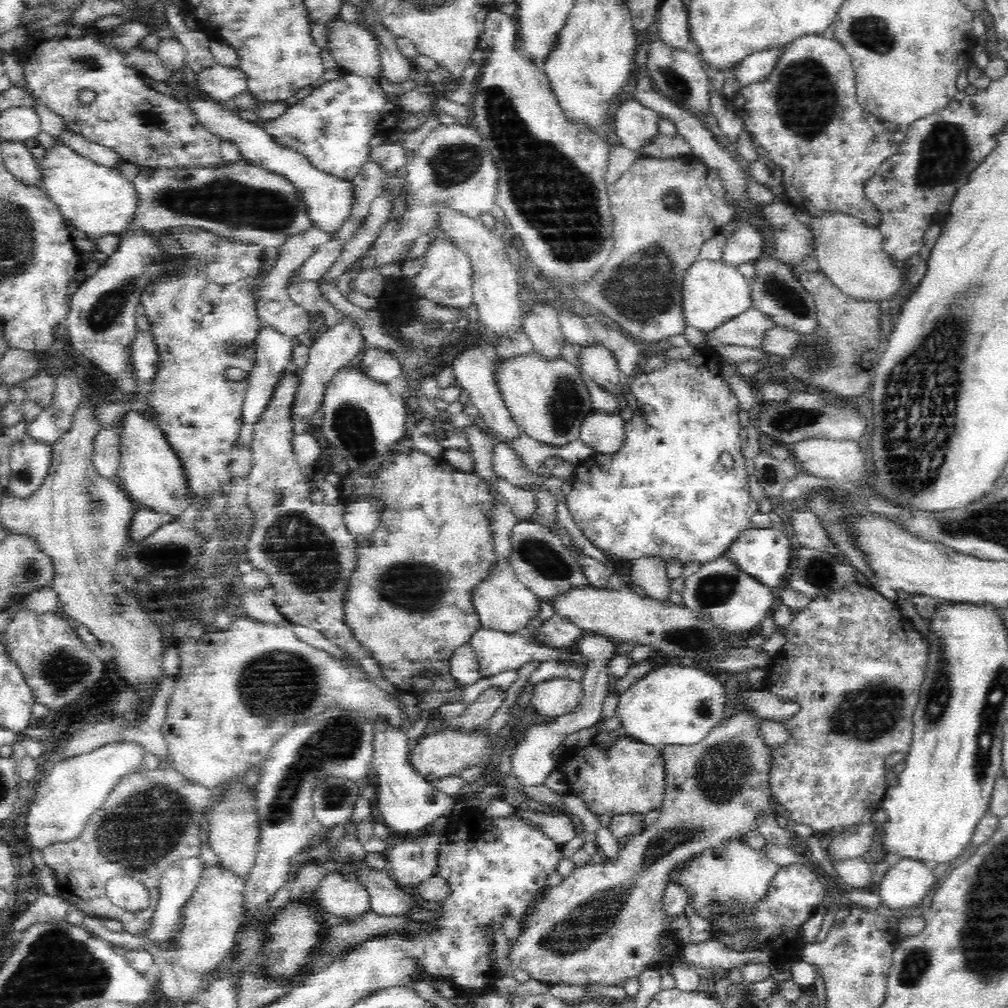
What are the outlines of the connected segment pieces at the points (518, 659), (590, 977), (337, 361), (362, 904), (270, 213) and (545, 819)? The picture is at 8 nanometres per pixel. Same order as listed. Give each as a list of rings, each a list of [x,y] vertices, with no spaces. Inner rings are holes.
[[[481,628],[474,636],[469,640],[475,652],[480,672],[482,677],[490,678],[500,674],[500,672],[506,672],[506,670],[516,670],[522,668],[527,662],[532,662],[535,659],[539,661],[547,660],[564,660],[570,656],[570,653],[576,654],[579,652],[577,644],[573,644],[568,648],[554,648],[546,645],[542,645],[536,641],[528,641],[522,635],[514,633],[508,634],[498,630],[488,630]]]
[[[746,703],[745,707],[743,707],[741,710],[731,714],[730,716],[728,716],[728,718],[726,718],[726,720],[722,720],[722,722],[718,723],[712,729],[712,732],[709,732],[708,736],[702,742],[699,742],[698,744],[695,744],[695,745],[682,745],[682,746],[664,745],[664,748],[662,747],[662,750],[661,750],[661,755],[665,762],[665,771],[666,771],[665,779],[666,779],[666,788],[667,788],[666,792],[667,793],[666,793],[666,796],[664,797],[660,810],[658,810],[659,816],[657,818],[657,822],[655,824],[652,824],[652,826],[648,826],[648,828],[646,828],[646,830],[640,833],[639,835],[634,835],[631,838],[627,839],[627,843],[621,847],[621,849],[619,850],[619,855],[615,858],[615,861],[610,861],[610,859],[606,858],[606,860],[604,860],[602,863],[594,863],[593,865],[575,867],[575,869],[572,870],[572,872],[562,877],[562,880],[559,884],[553,887],[548,886],[544,890],[544,892],[542,892],[540,896],[536,898],[536,901],[532,904],[532,906],[528,908],[528,911],[526,912],[526,914],[524,914],[524,916],[522,916],[522,918],[519,919],[519,924],[520,926],[522,926],[520,928],[520,934],[513,939],[508,938],[508,952],[506,952],[506,959],[510,961],[510,965],[512,965],[512,968],[526,970],[526,972],[528,972],[531,979],[534,979],[540,982],[549,983],[551,985],[554,985],[554,984],[574,984],[574,986],[584,986],[584,984],[596,984],[596,986],[598,986],[598,984],[602,984],[602,986],[622,985],[623,981],[625,981],[627,978],[634,978],[638,976],[638,974],[645,972],[644,968],[646,968],[646,972],[650,971],[651,964],[654,964],[654,962],[658,962],[658,960],[662,958],[662,955],[660,955],[660,951],[656,949],[656,944],[658,944],[658,939],[661,937],[666,937],[668,933],[671,933],[671,939],[667,940],[667,943],[665,944],[665,947],[663,948],[663,951],[661,952],[661,954],[663,954],[663,958],[666,958],[666,960],[669,960],[670,956],[672,956],[672,948],[674,948],[674,944],[678,942],[675,942],[673,939],[674,930],[673,931],[670,930],[670,917],[666,917],[666,914],[664,914],[664,909],[662,909],[662,902],[665,895],[665,888],[667,887],[667,884],[669,883],[668,880],[669,880],[669,877],[672,875],[672,872],[676,870],[676,868],[678,868],[680,864],[684,864],[685,862],[688,862],[690,859],[697,857],[699,854],[704,853],[705,850],[716,848],[717,846],[726,844],[727,842],[730,842],[730,841],[740,841],[740,842],[746,843],[744,840],[746,834],[748,834],[749,832],[758,831],[758,828],[760,828],[760,825],[758,825],[758,822],[760,822],[759,820],[760,817],[763,817],[766,813],[770,813],[772,817],[777,818],[778,814],[780,814],[780,811],[778,810],[782,809],[780,805],[778,804],[778,802],[775,802],[775,796],[771,794],[771,784],[769,784],[769,780],[771,777],[771,768],[772,768],[772,763],[773,763],[774,748],[770,747],[770,745],[768,745],[766,741],[764,741],[764,739],[762,739],[762,736],[760,735],[760,724],[764,719],[766,718],[762,718],[759,714],[757,714],[757,712],[755,712],[755,710],[749,704]]]
[[[348,315],[337,327],[323,332],[310,346],[308,364],[300,372],[299,387],[294,399],[292,414],[295,420],[304,416],[309,418],[318,410],[320,402],[325,397],[326,387],[332,377],[347,364],[350,364],[356,356],[365,353],[363,350],[363,336],[356,325],[356,321]]]
[[[328,870],[324,875],[314,894],[314,902],[318,906],[321,916],[330,914],[330,916],[336,916],[342,920],[357,917],[371,908],[371,896],[367,888],[364,885],[358,885],[358,883],[350,883],[336,870]]]
[[[248,162],[225,164],[220,168],[153,169],[152,176],[141,173],[133,180],[133,185],[140,196],[140,206],[130,229],[145,228],[158,234],[174,227],[198,227],[241,243],[280,248],[288,238],[314,227],[308,215],[308,205],[293,182]]]
[[[525,806],[516,808],[512,815],[516,819],[520,819],[521,822],[529,824],[532,828],[537,828],[542,833],[546,833],[560,849],[570,842],[576,834],[574,824],[572,824],[572,816],[565,812],[548,814]]]

